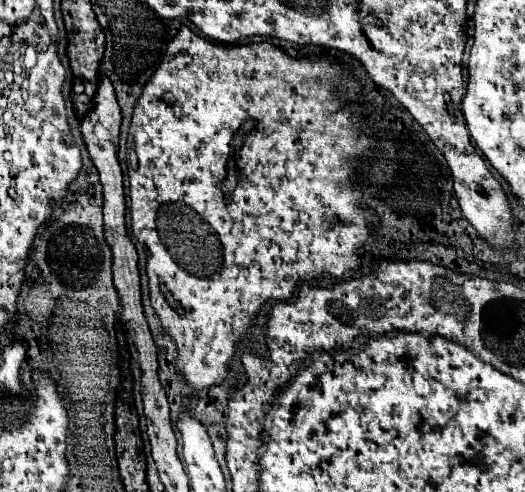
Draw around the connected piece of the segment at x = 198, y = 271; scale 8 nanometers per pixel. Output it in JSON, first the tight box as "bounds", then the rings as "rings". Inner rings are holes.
{"bounds":[129,26,376,391],"rings":[[[188,26],[180,28],[180,32],[168,44],[168,52],[166,52],[160,68],[154,72],[152,80],[148,82],[148,88],[144,88],[144,96],[140,96],[140,100],[136,104],[136,112],[132,116],[132,128],[130,128],[130,144],[134,146],[136,154],[138,154],[138,166],[135,172],[129,175],[132,234],[150,252],[150,256],[148,256],[150,302],[152,302],[155,312],[158,312],[158,317],[162,318],[164,328],[172,334],[172,338],[178,346],[178,362],[176,362],[178,373],[193,390],[200,391],[200,388],[206,388],[212,384],[222,384],[224,380],[234,380],[234,374],[229,368],[232,354],[236,350],[240,336],[248,333],[254,314],[258,314],[260,306],[266,300],[288,300],[300,280],[312,280],[312,278],[320,276],[322,272],[330,274],[332,278],[340,278],[344,272],[360,266],[360,258],[356,256],[356,250],[370,240],[368,222],[376,220],[376,214],[368,212],[368,208],[360,208],[362,194],[358,190],[354,190],[354,186],[350,184],[356,164],[360,162],[360,154],[368,152],[368,148],[374,144],[374,138],[368,138],[364,134],[364,130],[356,118],[348,118],[348,114],[340,112],[340,104],[344,100],[358,100],[356,90],[360,90],[360,86],[354,82],[354,78],[348,72],[340,70],[340,64],[330,62],[328,58],[296,60],[296,58],[290,58],[284,50],[280,50],[268,42],[231,46],[212,44],[212,42],[196,36]],[[236,130],[238,130],[238,137],[242,137],[241,141],[243,141],[238,150],[234,149],[236,139],[232,139]],[[188,212],[196,212],[198,216],[204,216],[204,220],[200,220],[200,224],[188,224]]]}

